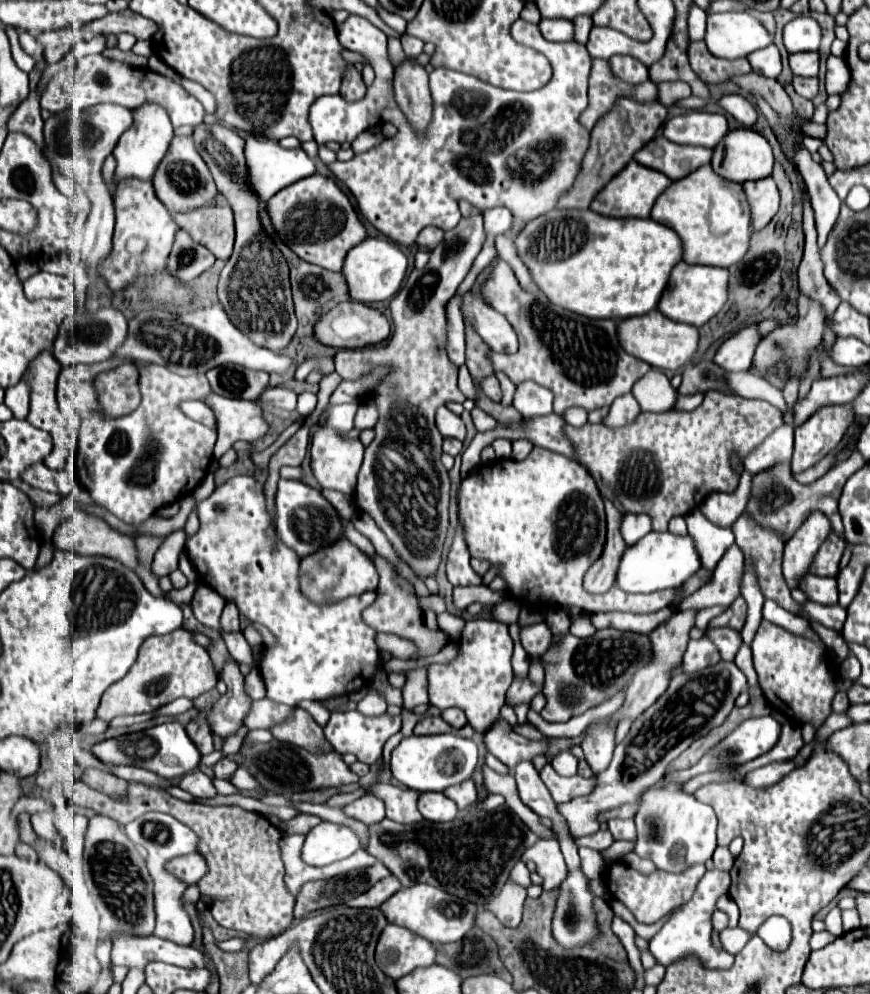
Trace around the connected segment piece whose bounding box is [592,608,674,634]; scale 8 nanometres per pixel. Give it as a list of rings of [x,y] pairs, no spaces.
[[[664,608],[652,614],[626,614],[626,612],[604,612],[604,614],[594,614],[592,622],[598,630],[602,628],[620,628],[620,630],[630,630],[638,634],[650,634],[654,628],[658,628],[662,622],[666,622],[674,614],[672,608]]]

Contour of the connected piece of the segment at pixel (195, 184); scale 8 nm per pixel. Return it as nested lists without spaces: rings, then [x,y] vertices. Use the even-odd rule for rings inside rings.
[[[176,136],[172,140],[172,146],[168,148],[164,162],[160,162],[152,184],[154,184],[156,196],[170,212],[192,212],[196,208],[216,206],[218,196],[220,196],[208,166],[202,162],[200,154],[196,152],[192,136]]]

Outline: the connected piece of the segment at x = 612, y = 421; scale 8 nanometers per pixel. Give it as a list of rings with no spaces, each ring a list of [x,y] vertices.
[[[624,394],[620,398],[616,398],[616,402],[612,402],[608,416],[604,418],[604,424],[608,428],[624,428],[628,424],[632,424],[638,414],[640,414],[640,404],[636,402],[636,398],[632,394]]]

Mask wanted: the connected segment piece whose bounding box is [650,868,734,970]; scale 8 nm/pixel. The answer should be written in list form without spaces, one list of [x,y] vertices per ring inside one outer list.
[[[710,870],[704,874],[704,878],[700,880],[700,884],[696,886],[696,892],[694,896],[682,904],[670,918],[668,922],[658,930],[658,934],[650,940],[650,952],[654,954],[656,962],[658,964],[672,964],[676,958],[680,956],[695,955],[700,958],[700,961],[706,968],[710,969],[728,969],[728,966],[732,966],[734,962],[734,956],[728,954],[726,950],[720,950],[712,944],[712,922],[710,922],[710,916],[714,912],[714,906],[716,906],[716,900],[728,892],[728,886],[730,886],[730,874],[728,872],[722,872],[722,870]]]

